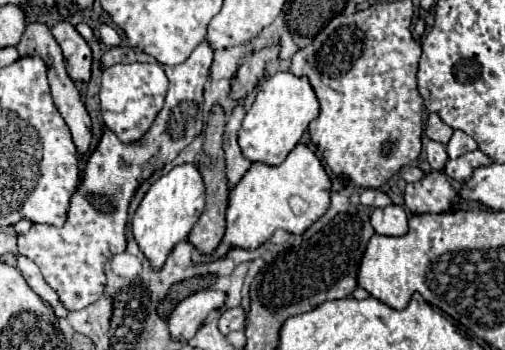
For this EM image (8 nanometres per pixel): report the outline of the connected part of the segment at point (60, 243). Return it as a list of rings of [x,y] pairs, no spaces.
[[[202,41],[184,63],[174,67],[162,65],[170,81],[170,89],[152,127],[132,143],[122,143],[114,131],[104,127],[96,151],[86,161],[84,181],[78,183],[70,199],[66,223],[60,229],[34,223],[28,233],[18,235],[18,253],[30,257],[40,267],[44,281],[56,291],[66,311],[84,309],[104,293],[104,265],[112,255],[126,251],[128,207],[140,179],[148,179],[152,173],[160,171],[186,145],[190,145],[196,135],[202,133],[202,93],[208,81],[212,57],[214,51],[206,41]]]

